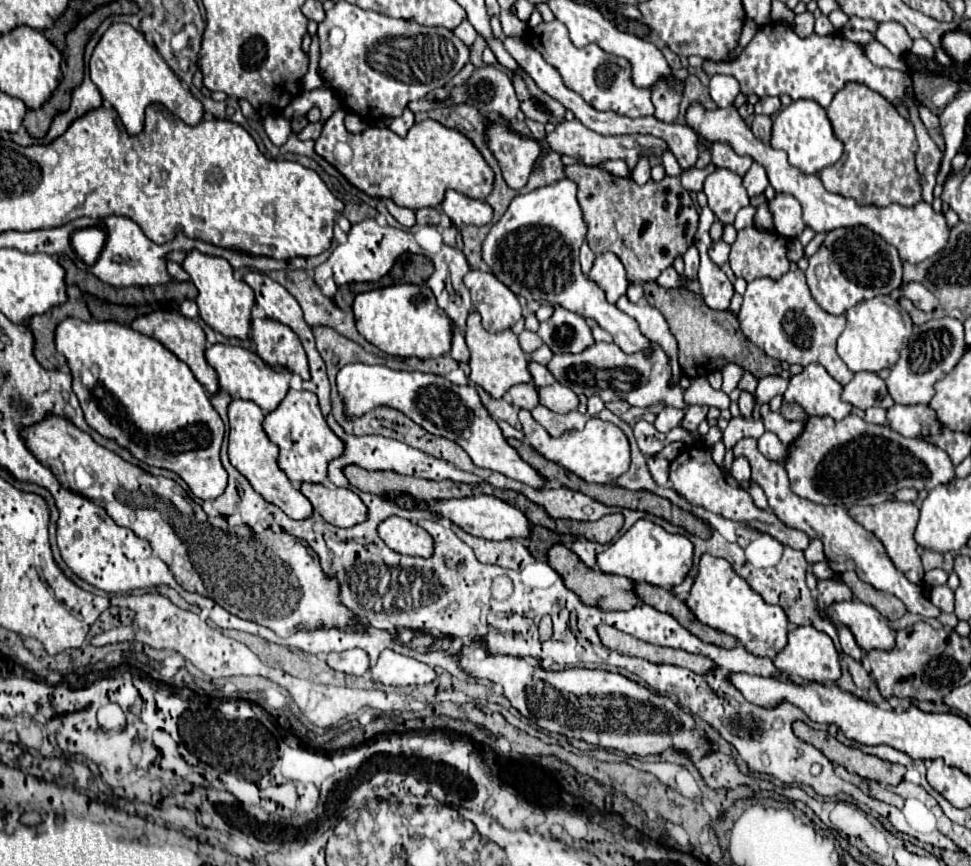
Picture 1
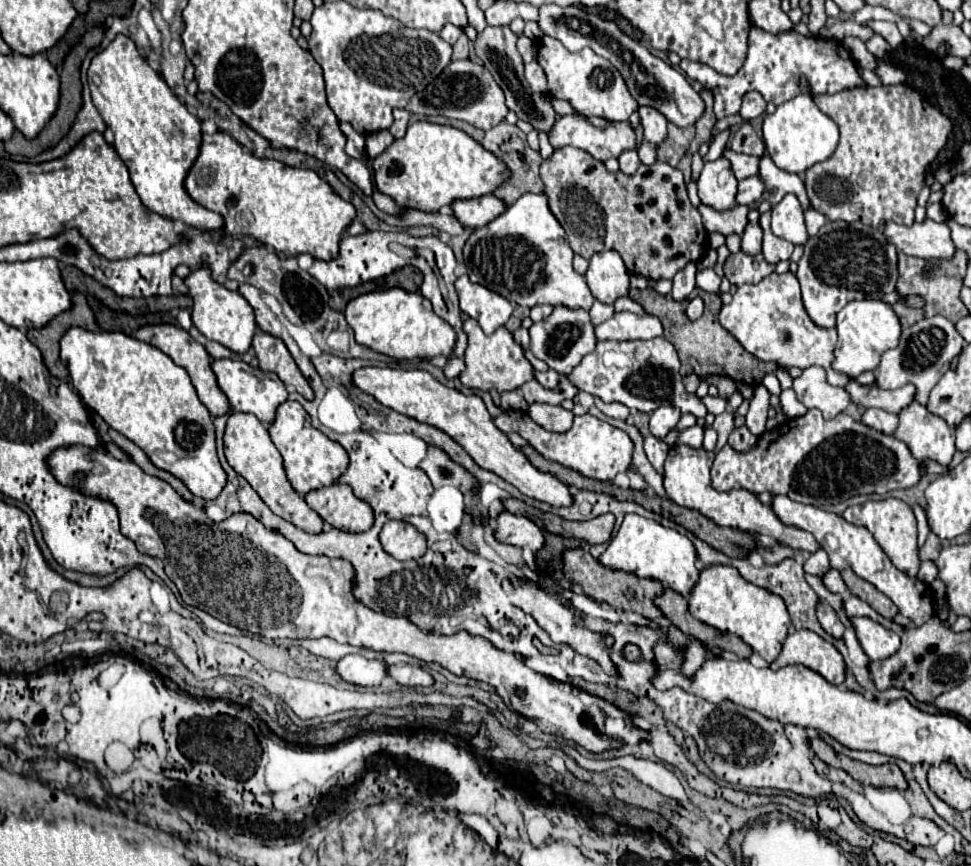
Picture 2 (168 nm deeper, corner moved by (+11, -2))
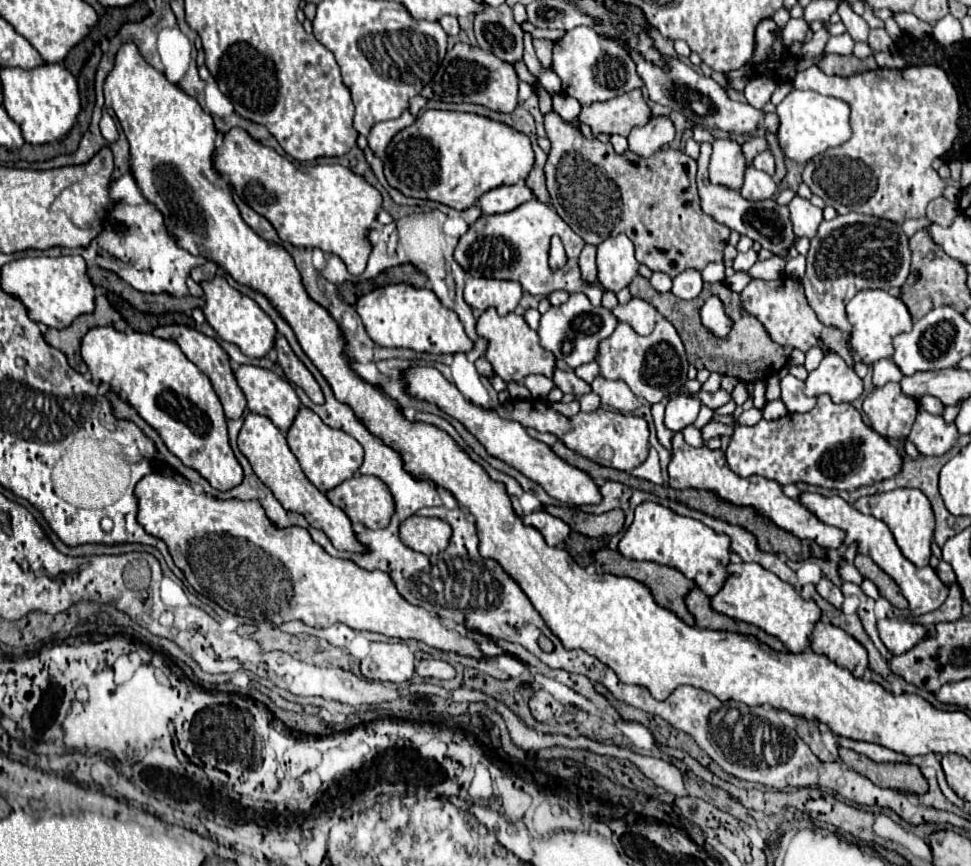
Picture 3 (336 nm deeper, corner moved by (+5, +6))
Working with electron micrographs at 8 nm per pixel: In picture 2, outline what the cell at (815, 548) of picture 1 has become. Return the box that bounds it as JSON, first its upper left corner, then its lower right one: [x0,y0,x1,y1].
[803,549,831,575]

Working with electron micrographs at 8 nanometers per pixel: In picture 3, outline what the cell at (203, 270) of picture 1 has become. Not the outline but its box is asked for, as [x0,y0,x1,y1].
[201,277,275,357]

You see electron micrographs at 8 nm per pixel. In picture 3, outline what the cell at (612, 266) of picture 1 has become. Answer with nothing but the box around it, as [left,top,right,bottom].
[597,233,639,293]

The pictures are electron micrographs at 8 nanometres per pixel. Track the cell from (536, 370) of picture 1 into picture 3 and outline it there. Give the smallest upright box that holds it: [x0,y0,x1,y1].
[553,369,591,397]

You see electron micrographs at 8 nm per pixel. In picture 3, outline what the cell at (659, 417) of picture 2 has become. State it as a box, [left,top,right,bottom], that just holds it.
[665,395,701,431]

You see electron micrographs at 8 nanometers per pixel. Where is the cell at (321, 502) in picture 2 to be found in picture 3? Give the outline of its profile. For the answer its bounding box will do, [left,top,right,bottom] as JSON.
[327,475,395,529]

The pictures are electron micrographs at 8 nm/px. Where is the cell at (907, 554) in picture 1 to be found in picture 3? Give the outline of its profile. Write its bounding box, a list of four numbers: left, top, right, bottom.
[853,489,935,567]

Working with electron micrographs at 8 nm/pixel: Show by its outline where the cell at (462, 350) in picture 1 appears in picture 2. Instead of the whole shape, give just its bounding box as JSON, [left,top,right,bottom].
[445,355,465,379]

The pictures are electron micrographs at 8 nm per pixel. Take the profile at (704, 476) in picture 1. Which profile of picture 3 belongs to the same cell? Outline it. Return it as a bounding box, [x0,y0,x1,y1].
[669,433,845,549]

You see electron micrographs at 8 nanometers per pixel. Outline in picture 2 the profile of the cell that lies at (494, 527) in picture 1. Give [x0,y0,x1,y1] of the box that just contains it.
[493,511,543,553]

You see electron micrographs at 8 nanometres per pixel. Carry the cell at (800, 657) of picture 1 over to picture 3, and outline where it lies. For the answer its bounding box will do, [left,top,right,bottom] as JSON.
[811,623,869,677]

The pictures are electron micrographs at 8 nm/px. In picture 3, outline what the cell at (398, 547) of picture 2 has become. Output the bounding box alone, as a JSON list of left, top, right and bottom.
[401,517,451,555]

